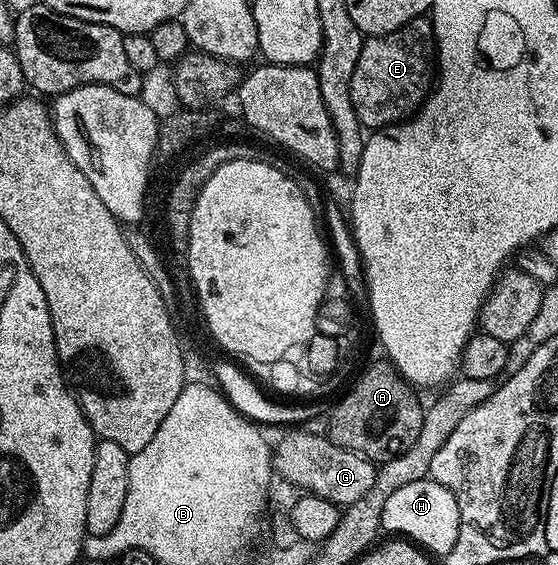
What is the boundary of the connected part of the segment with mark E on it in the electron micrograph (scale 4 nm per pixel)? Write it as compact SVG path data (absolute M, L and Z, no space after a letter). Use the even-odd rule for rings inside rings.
M427 16L415 17L410 23L398 27L398 31L367 38L362 47L362 55L358 55L358 63L354 66L354 79L350 79L350 99L354 103L354 111L358 115L361 126L365 130L375 131L386 125L407 121L428 100L437 77L436 32Z

